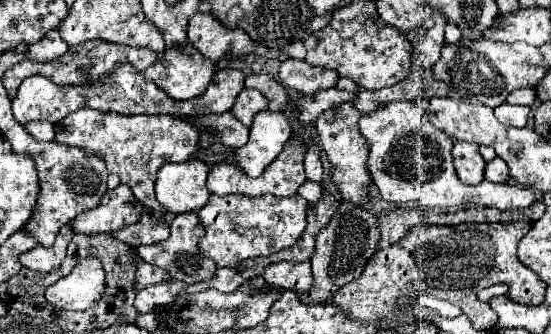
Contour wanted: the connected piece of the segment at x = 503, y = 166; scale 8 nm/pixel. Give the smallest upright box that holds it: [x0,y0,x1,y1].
[485,157,509,183]

